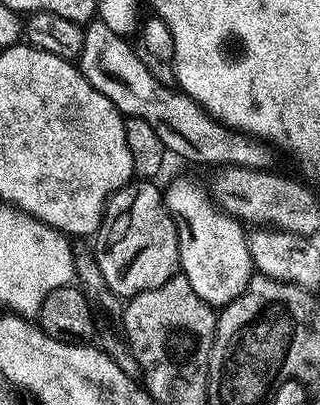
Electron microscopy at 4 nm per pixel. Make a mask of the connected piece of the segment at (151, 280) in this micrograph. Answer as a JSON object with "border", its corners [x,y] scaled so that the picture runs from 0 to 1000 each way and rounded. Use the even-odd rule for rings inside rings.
{"border":[[[416,444],[353,479],[325,511],[325,546],[294,580],[294,635],[325,701],[388,741],[506,711],[563,667],[556,573],[503,462],[488,457],[475,444]]]}

